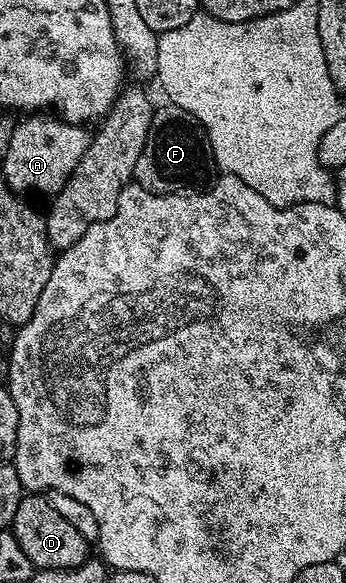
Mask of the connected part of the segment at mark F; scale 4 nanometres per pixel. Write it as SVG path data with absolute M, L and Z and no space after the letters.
M164 104L161 110L159 107L152 115L146 144L138 156L135 181L155 194L179 194L207 183L211 170L214 170L212 150L199 120L181 106Z

